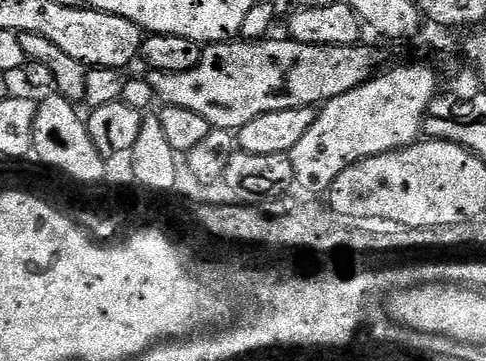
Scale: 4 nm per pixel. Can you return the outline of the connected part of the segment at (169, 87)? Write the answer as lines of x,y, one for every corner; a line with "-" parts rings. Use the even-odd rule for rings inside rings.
291,37
265,38
263,41
229,41
207,44
200,52
198,65
182,73
166,73
149,70
146,78
154,89
157,100
165,107
190,109
198,117
206,117
209,128
217,131
239,132
246,121
262,117
262,113
274,113
278,109
294,109
323,104
338,97
377,74
376,55
365,45
354,47
315,47
295,43

